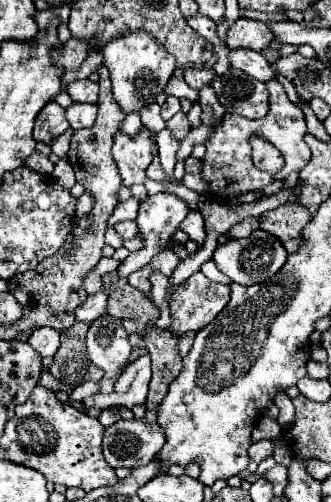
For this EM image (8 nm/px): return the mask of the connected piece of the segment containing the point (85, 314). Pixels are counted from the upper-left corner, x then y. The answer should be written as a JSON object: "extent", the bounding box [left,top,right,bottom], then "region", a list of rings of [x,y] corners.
{"extent":[76,289,108,323],"region":[[[100,289],[94,295],[88,295],[84,299],[84,303],[76,309],[76,319],[92,323],[100,315],[104,315],[104,311],[106,311],[106,299],[108,299],[108,291],[106,289]]]}

